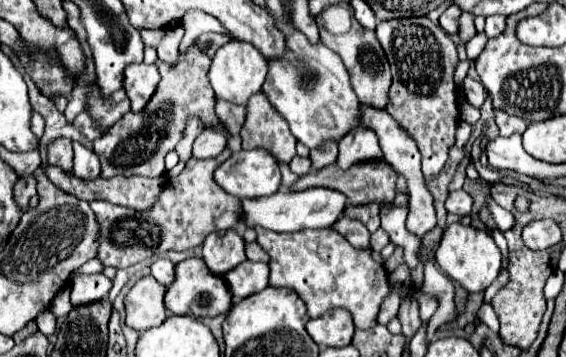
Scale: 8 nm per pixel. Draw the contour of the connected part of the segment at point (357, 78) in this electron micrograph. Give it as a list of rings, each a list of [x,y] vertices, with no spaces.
[[[353,19],[353,27],[345,35],[331,35],[329,31],[321,29],[321,43],[327,45],[331,51],[335,51],[341,57],[341,61],[345,63],[349,77],[351,77],[353,91],[357,93],[359,101],[365,105],[383,109],[387,103],[387,91],[391,85],[391,71],[389,71],[389,61],[381,49],[381,43],[375,37],[375,31],[365,29],[361,23],[357,23]]]

